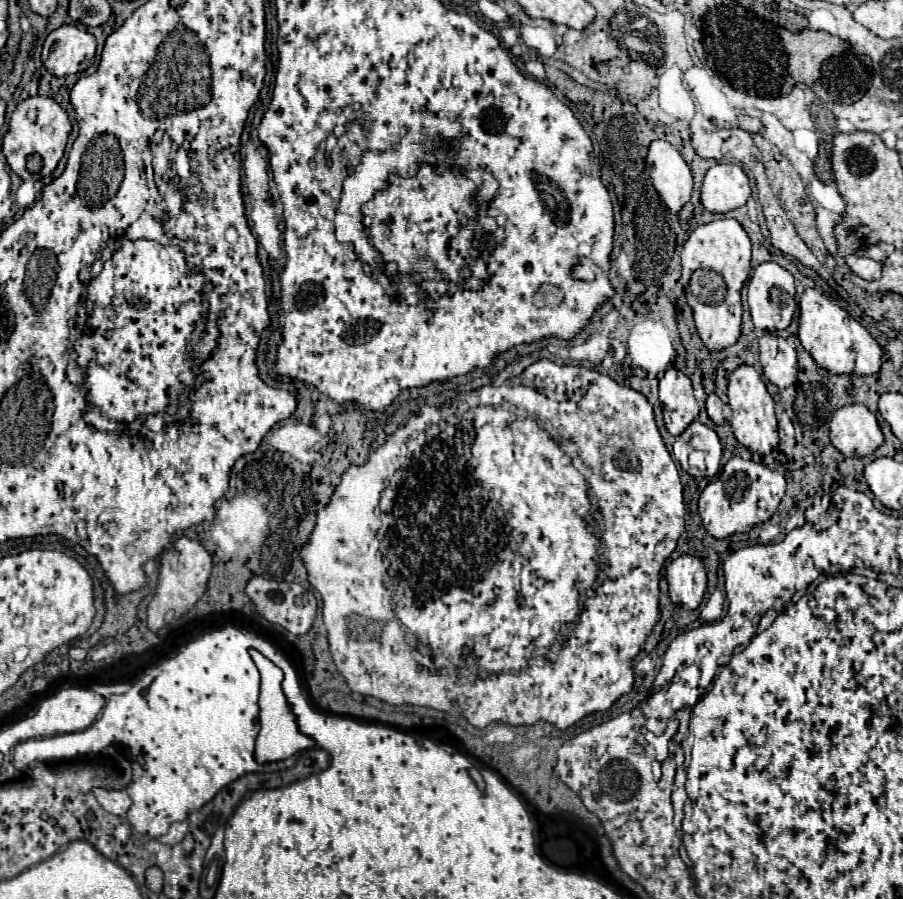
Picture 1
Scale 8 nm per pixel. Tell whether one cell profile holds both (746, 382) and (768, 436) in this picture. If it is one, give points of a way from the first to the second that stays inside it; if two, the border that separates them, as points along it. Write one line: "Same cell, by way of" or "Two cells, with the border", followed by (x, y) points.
Same cell, by way of (760, 409)

